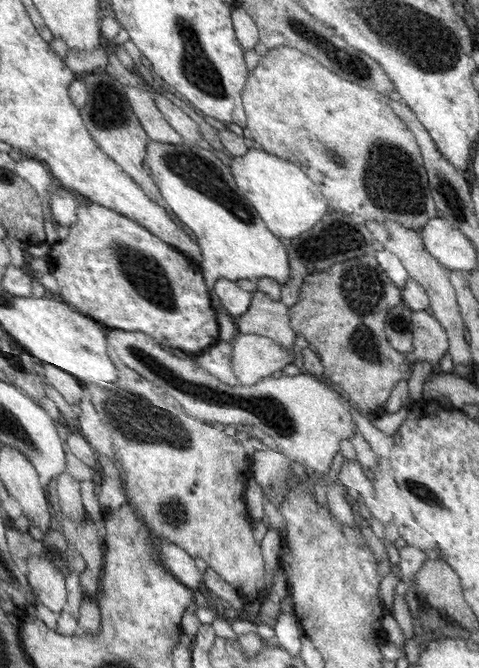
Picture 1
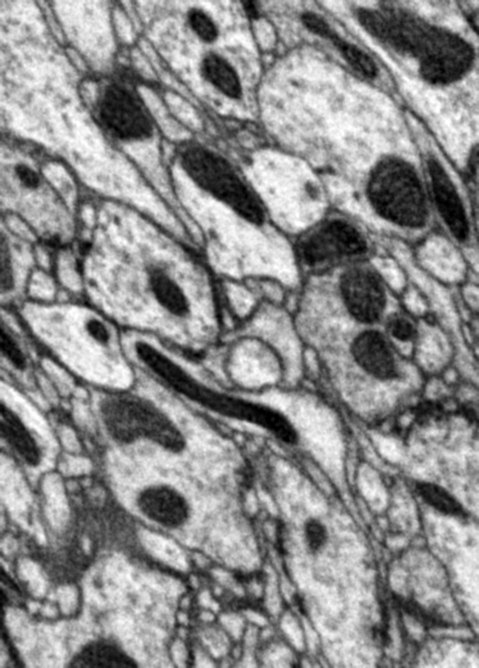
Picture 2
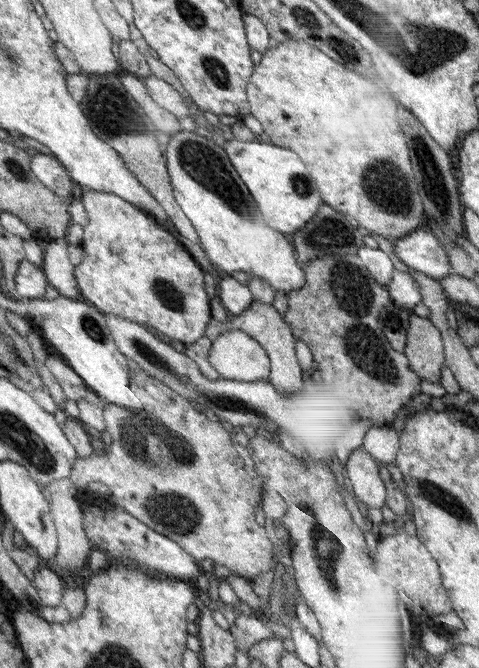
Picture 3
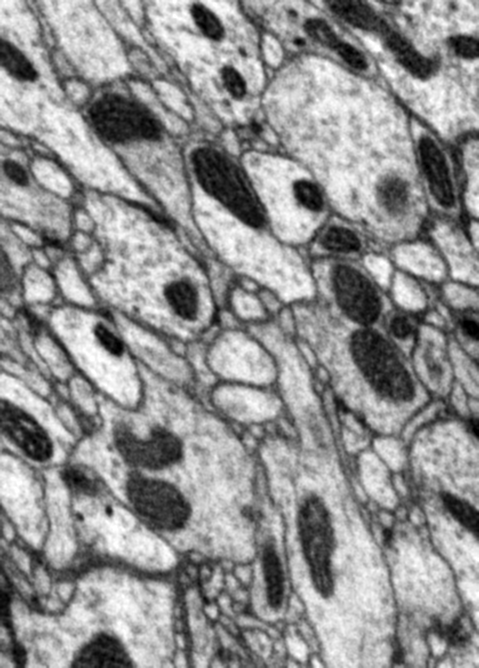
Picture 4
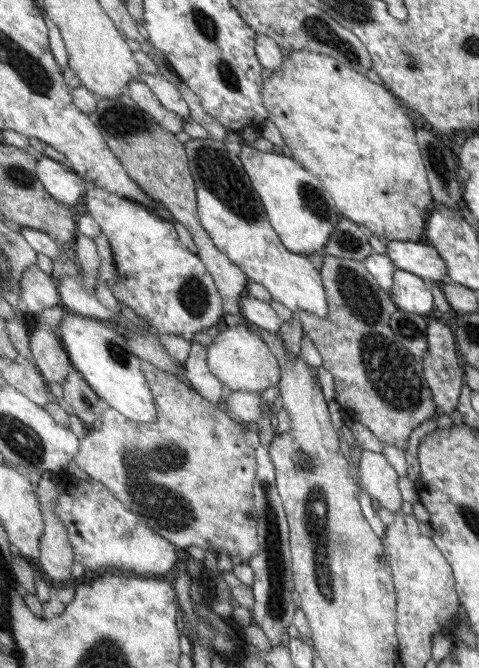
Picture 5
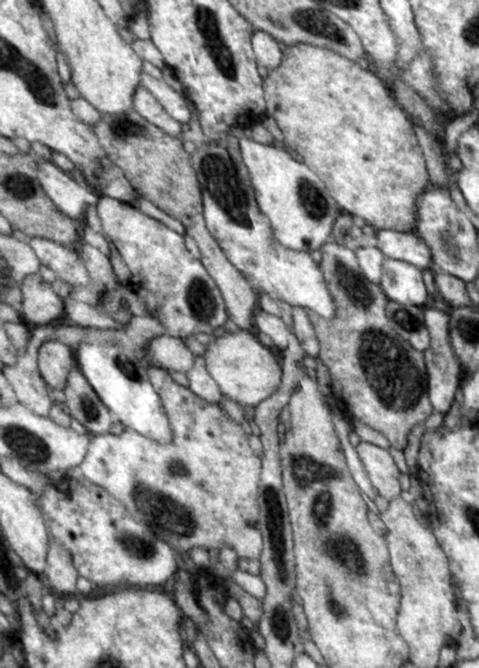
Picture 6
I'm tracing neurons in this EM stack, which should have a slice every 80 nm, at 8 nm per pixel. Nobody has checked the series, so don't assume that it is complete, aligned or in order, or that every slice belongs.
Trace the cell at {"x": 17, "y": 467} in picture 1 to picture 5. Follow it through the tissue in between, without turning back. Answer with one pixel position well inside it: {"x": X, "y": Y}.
{"x": 11, "y": 497}

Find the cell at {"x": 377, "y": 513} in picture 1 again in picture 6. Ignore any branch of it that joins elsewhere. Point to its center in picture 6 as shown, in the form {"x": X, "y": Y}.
{"x": 384, "y": 474}

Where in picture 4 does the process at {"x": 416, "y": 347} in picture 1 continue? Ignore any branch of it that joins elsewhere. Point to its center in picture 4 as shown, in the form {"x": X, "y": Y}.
{"x": 431, "y": 360}

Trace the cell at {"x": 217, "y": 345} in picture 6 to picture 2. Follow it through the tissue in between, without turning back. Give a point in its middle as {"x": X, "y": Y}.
{"x": 254, "y": 365}

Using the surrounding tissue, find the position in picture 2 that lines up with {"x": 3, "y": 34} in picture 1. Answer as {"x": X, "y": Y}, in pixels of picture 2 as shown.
{"x": 17, "y": 34}

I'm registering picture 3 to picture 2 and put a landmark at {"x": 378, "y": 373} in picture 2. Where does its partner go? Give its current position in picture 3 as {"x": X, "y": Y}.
{"x": 368, "y": 366}

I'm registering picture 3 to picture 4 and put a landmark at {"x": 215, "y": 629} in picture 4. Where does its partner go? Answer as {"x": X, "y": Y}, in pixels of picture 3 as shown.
{"x": 227, "y": 635}

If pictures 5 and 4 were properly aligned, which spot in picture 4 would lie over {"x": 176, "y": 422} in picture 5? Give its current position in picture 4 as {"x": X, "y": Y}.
{"x": 171, "y": 418}

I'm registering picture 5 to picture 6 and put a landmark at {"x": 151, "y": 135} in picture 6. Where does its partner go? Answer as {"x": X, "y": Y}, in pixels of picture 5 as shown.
{"x": 147, "y": 126}

